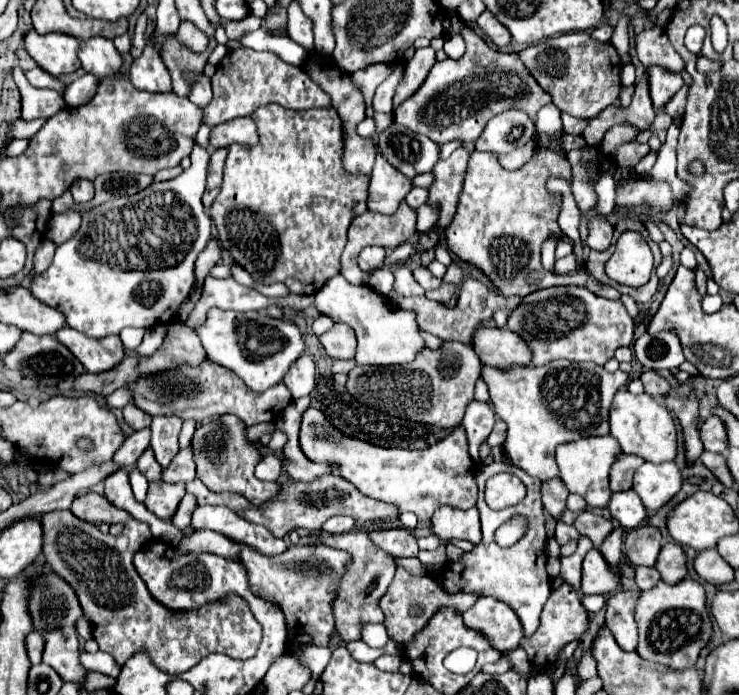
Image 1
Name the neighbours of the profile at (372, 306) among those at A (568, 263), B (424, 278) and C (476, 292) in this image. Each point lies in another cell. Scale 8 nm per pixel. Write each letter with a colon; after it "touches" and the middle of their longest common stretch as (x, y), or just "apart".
A: apart
B: apart
C: touches (405, 309)

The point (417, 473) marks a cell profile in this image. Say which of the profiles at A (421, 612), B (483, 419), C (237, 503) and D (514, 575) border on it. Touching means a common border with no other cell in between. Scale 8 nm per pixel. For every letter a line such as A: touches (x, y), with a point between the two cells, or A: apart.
A: apart
B: touches (467, 445)
C: touches (365, 494)
D: touches (476, 485)

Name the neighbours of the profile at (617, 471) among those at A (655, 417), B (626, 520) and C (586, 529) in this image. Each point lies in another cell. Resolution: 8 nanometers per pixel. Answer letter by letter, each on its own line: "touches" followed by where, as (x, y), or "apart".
A: touches (634, 455)
B: touches (621, 490)
C: apart

